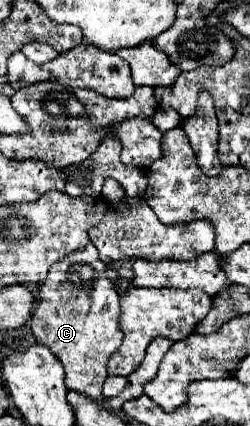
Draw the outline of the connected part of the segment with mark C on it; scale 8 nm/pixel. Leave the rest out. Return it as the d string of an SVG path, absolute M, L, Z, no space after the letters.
M88 244L82 250L72 252L60 262L56 262L48 272L48 278L40 284L34 298L36 308L30 324L32 334L38 344L48 346L52 354L62 362L66 370L66 388L80 392L88 398L100 398L102 384L108 378L108 358L120 348L124 334L120 330L120 296L114 288L114 282L106 276L106 266L104 262L100 262L96 246Z

